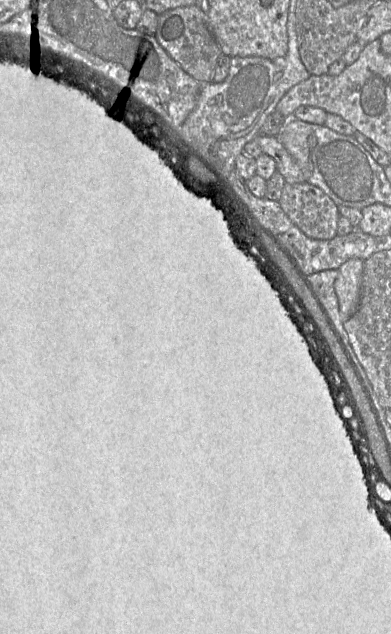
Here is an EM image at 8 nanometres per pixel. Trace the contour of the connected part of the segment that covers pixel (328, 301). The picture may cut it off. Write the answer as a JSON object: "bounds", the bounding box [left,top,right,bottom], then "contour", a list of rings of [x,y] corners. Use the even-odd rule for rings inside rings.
{"bounds":[306,269,348,337],"contour":[[[338,269],[323,270],[306,276],[312,291],[340,336],[348,337],[340,318],[339,301],[334,288]]]}

